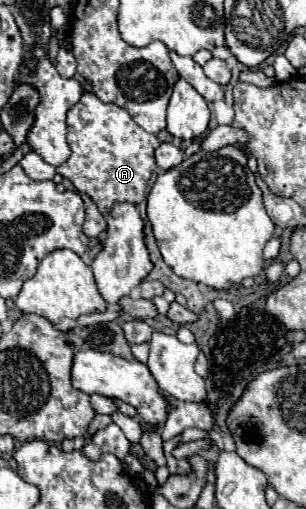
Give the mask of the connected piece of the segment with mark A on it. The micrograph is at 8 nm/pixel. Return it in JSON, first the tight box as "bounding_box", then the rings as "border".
{"bounding_box":[57,91,159,215],"border":[[[85,91],[81,101],[67,111],[67,127],[71,157],[57,167],[59,175],[67,177],[79,193],[87,193],[103,215],[111,211],[115,201],[141,203],[145,199],[149,179],[157,169],[153,151],[159,141],[155,135],[139,127],[125,109],[103,103]]]}

